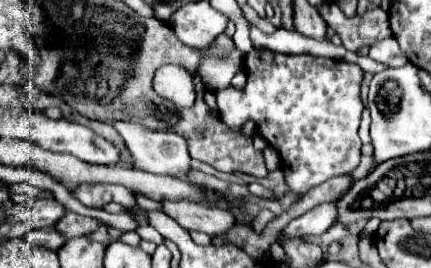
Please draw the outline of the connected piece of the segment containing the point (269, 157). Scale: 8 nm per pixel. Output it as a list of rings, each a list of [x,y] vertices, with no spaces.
[[[266,146],[264,148],[264,158],[266,158],[268,172],[274,172],[274,170],[280,168],[280,156],[278,156],[278,152],[272,146]]]

